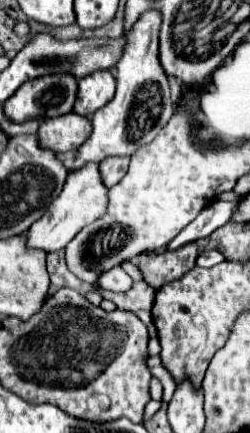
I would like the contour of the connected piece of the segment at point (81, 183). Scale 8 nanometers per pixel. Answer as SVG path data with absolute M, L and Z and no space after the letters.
M92 162L90 166L82 166L82 170L70 170L60 196L54 198L44 216L30 226L28 246L42 248L46 252L64 248L84 226L98 220L106 212L106 202L108 202L108 188L104 186L100 176L100 164L94 166Z

